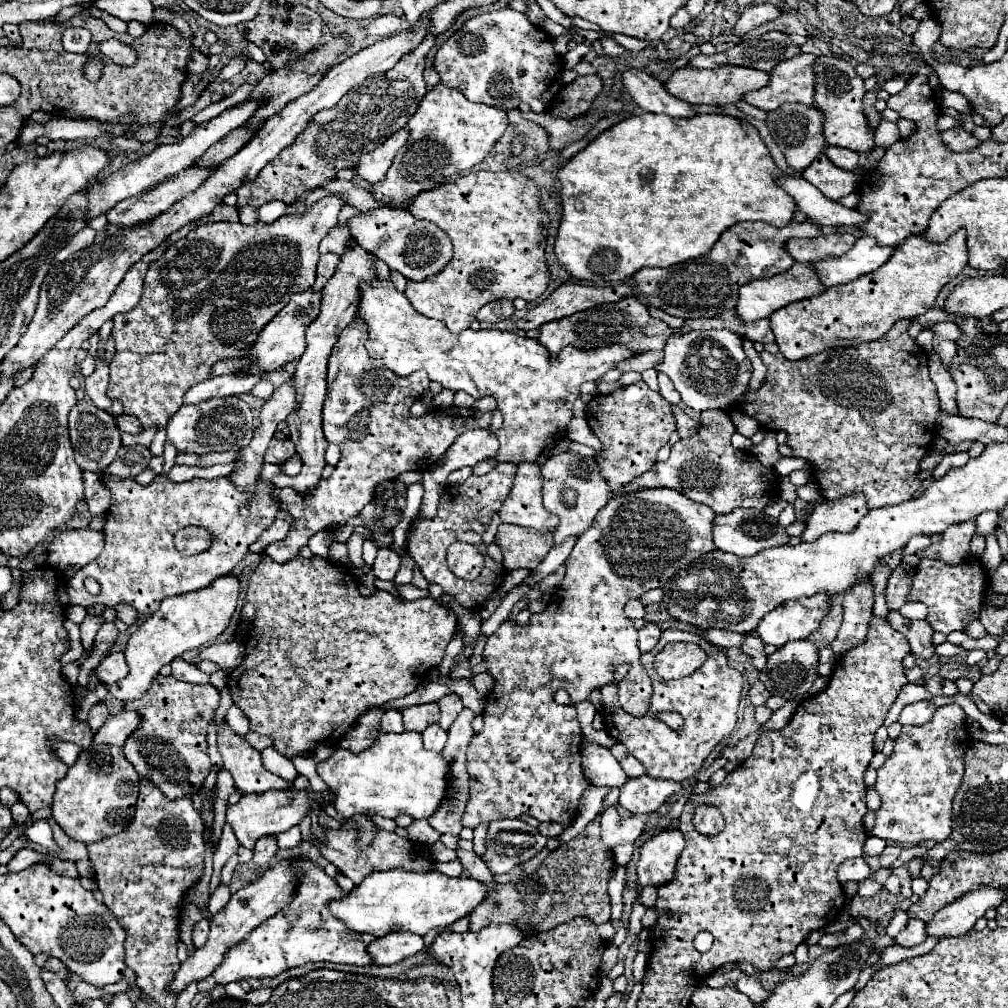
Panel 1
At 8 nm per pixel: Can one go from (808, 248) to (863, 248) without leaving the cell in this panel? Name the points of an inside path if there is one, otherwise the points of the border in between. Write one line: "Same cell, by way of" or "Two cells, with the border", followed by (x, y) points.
Two cells, with the border (812, 263), (823, 261), (828, 257), (841, 257), (843, 254), (848, 253), (848, 251), (854, 246), (854, 243), (857, 241), (857, 239)

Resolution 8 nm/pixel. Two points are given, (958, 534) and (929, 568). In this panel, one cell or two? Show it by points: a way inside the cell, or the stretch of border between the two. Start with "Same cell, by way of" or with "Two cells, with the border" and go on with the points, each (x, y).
Two cells, with the border (920, 558), (937, 559), (948, 563), (948, 565), (958, 565), (958, 563), (962, 563), (962, 561), (971, 556)

